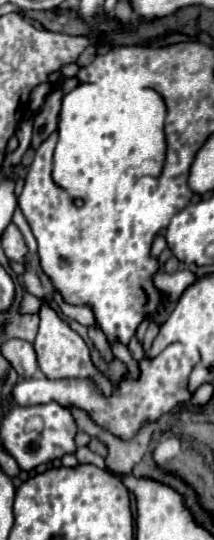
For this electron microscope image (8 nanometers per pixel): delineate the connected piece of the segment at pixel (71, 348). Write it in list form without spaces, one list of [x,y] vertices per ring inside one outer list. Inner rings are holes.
[[[30,266],[26,270],[26,274],[24,274],[24,280],[26,280],[26,290],[30,294],[34,294],[36,298],[40,298],[40,302],[42,302],[40,304],[40,330],[36,334],[36,340],[34,340],[34,350],[36,350],[36,356],[38,356],[40,372],[46,378],[50,378],[50,380],[60,380],[60,378],[92,378],[100,386],[100,390],[104,390],[104,394],[112,394],[112,384],[92,364],[86,342],[44,300],[44,288],[42,288],[36,272]]]

